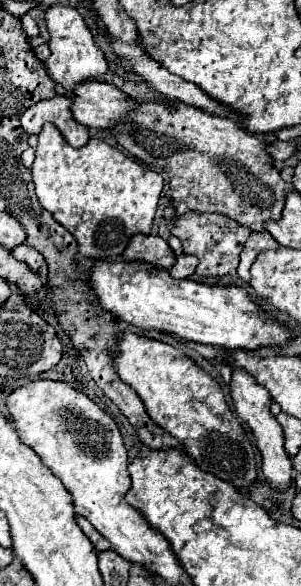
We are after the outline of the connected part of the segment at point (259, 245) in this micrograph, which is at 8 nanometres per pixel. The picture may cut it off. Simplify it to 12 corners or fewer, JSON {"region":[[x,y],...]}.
{"region":[[259,231],[249,237],[237,269],[245,283],[249,269],[261,251],[283,249],[271,233]]}

